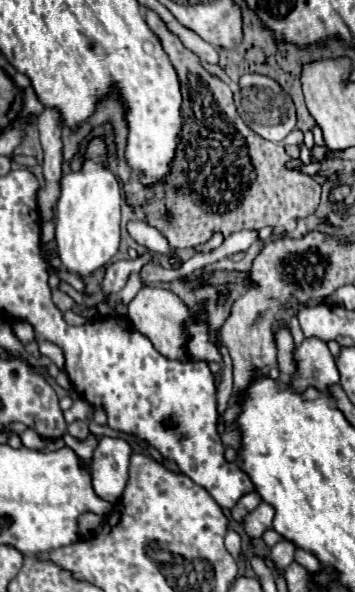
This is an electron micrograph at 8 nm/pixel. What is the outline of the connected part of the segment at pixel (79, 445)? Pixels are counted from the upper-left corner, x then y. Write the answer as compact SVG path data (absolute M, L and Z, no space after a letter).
M64 434L62 436L64 438L64 442L80 456L80 460L84 462L84 466L88 466L88 460L92 458L92 454L94 454L94 448L96 448L96 444L98 444L98 440L96 440L96 436L94 434L90 434L88 438L84 438L84 440L78 440L78 438L74 438L72 434Z

